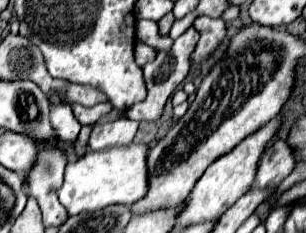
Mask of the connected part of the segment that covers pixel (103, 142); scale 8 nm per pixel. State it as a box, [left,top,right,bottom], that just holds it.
[88,117,139,151]

